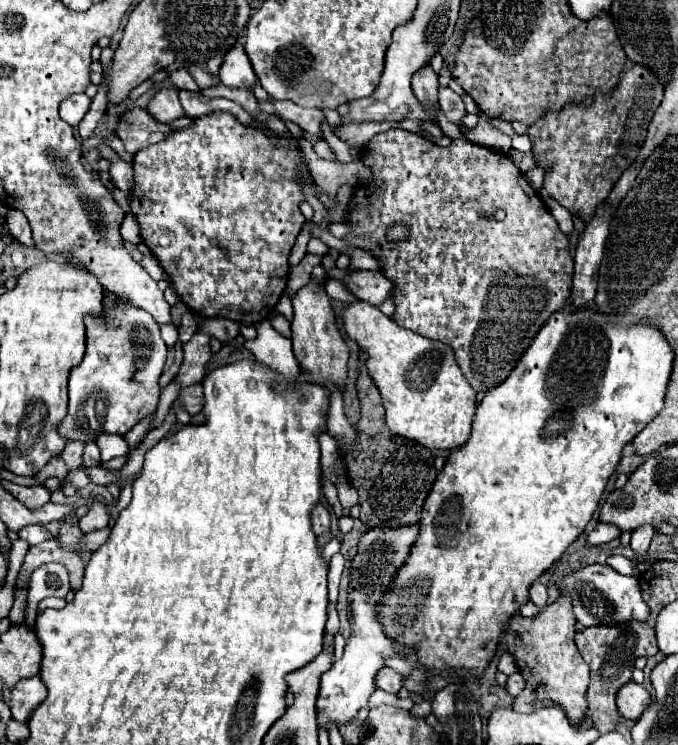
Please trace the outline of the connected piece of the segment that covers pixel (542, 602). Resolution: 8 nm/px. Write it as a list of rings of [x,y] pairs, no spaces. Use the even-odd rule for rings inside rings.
[[[535,581],[529,589],[529,597],[537,607],[545,607],[547,605],[547,587],[539,581]]]

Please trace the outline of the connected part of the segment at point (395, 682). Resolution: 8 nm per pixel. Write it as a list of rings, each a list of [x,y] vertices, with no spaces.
[[[385,667],[375,675],[375,685],[387,693],[397,693],[401,689],[403,683],[403,675],[399,675],[397,671]]]

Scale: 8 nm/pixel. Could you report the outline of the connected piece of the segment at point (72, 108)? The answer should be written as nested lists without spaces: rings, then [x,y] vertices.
[[[81,93],[81,95],[69,95],[63,103],[61,103],[61,119],[67,121],[71,127],[77,127],[81,123],[81,119],[85,117],[85,113],[89,111],[89,105],[91,105],[91,99]]]

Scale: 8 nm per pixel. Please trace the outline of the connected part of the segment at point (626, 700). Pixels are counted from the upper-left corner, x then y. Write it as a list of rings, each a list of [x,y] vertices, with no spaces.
[[[633,681],[621,687],[617,693],[617,711],[625,719],[637,721],[641,713],[649,707],[649,703],[651,703],[649,691],[643,685],[633,683]]]

